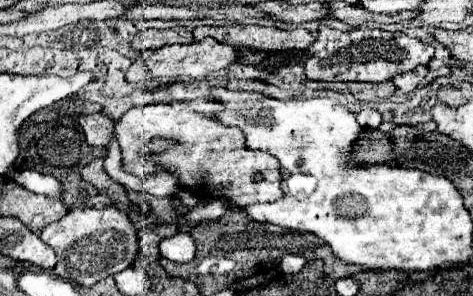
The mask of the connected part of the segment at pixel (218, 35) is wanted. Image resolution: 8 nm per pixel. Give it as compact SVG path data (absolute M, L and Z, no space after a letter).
M222 25L194 29L194 41L202 41L206 37L232 47L248 47L252 51L304 51L314 41L312 33L306 29L282 31L276 27L256 25Z

